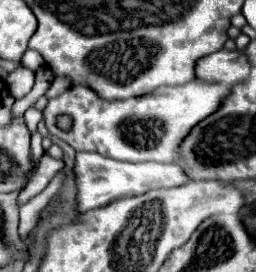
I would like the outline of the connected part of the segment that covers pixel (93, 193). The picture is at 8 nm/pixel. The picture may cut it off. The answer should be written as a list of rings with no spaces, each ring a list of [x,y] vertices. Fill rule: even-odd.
[[[78,152],[76,154],[76,178],[78,178],[78,210],[86,212],[92,208],[100,208],[120,198],[140,196],[144,192],[156,188],[176,188],[190,182],[190,176],[184,172],[180,164],[160,164],[160,162],[120,162],[94,152]]]

